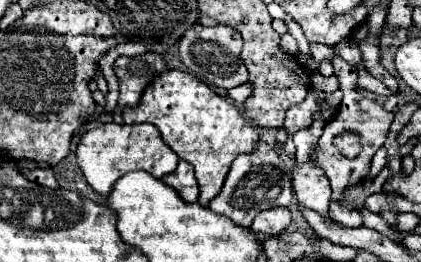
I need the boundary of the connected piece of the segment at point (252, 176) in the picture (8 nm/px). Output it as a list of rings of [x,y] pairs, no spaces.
[[[263,143],[263,161],[255,153],[239,155],[233,161],[231,171],[225,179],[225,185],[221,193],[209,203],[209,209],[229,217],[237,225],[249,227],[253,223],[253,217],[259,211],[265,211],[271,207],[287,207],[291,199],[293,199],[293,189],[291,189],[289,169],[285,167],[285,161],[275,153],[275,149]]]

